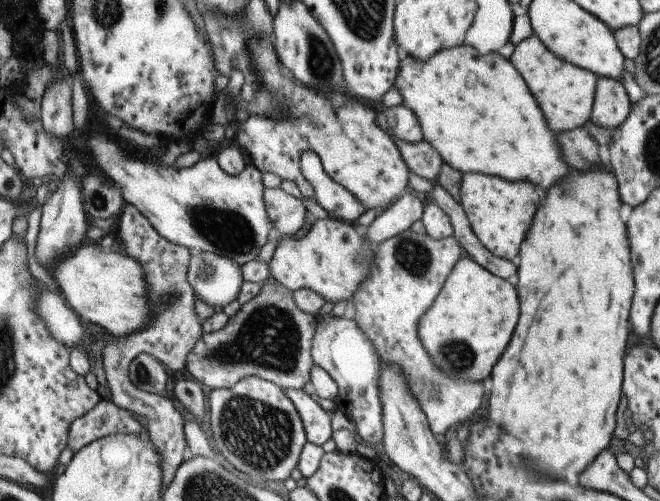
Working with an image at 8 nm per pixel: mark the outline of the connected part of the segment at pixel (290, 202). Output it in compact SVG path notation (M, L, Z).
M280 187L263 188L263 206L276 235L293 236L305 226L308 210Z

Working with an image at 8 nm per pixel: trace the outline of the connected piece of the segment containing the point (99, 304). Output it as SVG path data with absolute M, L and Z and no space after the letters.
M87 241L79 248L55 260L50 272L66 305L76 312L85 324L95 324L114 336L139 332L151 320L147 308L147 284L143 282L143 268L123 252L99 249L98 242Z

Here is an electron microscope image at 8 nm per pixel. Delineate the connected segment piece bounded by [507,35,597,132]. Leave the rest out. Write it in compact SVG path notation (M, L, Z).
M533 35L517 43L507 60L525 80L529 92L539 102L539 108L547 124L553 128L553 132L565 132L565 130L577 128L590 118L593 92L595 92L595 82L597 82L594 73L569 64L567 61L559 60L537 40L537 36Z

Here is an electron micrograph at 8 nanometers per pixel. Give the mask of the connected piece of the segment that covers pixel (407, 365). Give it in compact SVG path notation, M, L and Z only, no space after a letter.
M411 229L403 230L379 243L369 266L367 280L353 292L351 303L354 309L355 326L367 340L374 344L380 360L387 360L403 370L411 396L423 410L429 430L440 439L455 424L471 420L483 400L483 386L479 382L453 380L437 368L417 338L417 324L423 312L431 306L443 280L463 255L455 238L433 240L426 233L418 234Z

